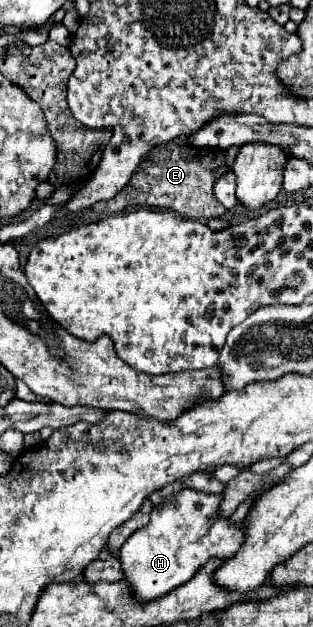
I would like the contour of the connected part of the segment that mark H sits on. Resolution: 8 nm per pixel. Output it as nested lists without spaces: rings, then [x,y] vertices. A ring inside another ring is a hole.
[[[184,489],[168,503],[154,507],[154,511],[150,513],[150,523],[146,527],[134,531],[124,541],[124,545],[118,551],[118,559],[122,565],[122,573],[124,573],[122,579],[128,583],[130,595],[134,601],[146,603],[146,601],[164,597],[172,589],[190,581],[210,559],[226,561],[226,559],[230,559],[230,555],[234,555],[234,551],[238,551],[238,547],[242,545],[242,523],[232,525],[230,519],[224,519],[224,517],[210,519],[216,515],[220,501],[222,501],[222,495],[208,495],[202,491]]]

